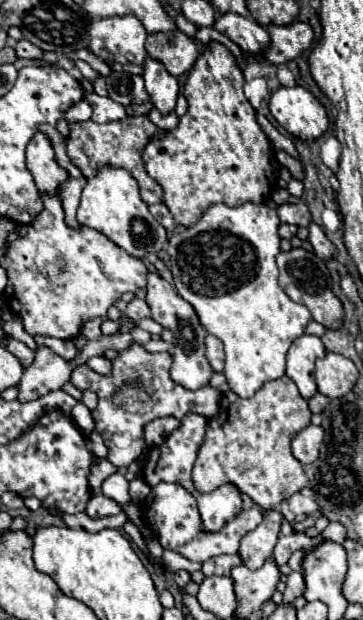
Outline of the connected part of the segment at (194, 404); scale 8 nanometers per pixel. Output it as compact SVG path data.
M134 344L128 350L120 352L120 356L114 360L114 370L112 376L102 376L96 374L94 370L72 370L70 382L78 390L96 390L98 394L98 406L92 412L94 418L94 428L98 434L102 434L104 444L108 446L108 460L120 468L120 466L130 466L134 460L142 456L146 450L144 442L144 426L146 422L160 418L168 414L170 406L170 416L182 418L188 412L196 412L204 418L212 418L214 412L218 412L218 400L220 392L212 384L202 386L200 390L186 390L184 386L176 384L170 378L170 366L172 366L172 354L148 354L142 346Z

